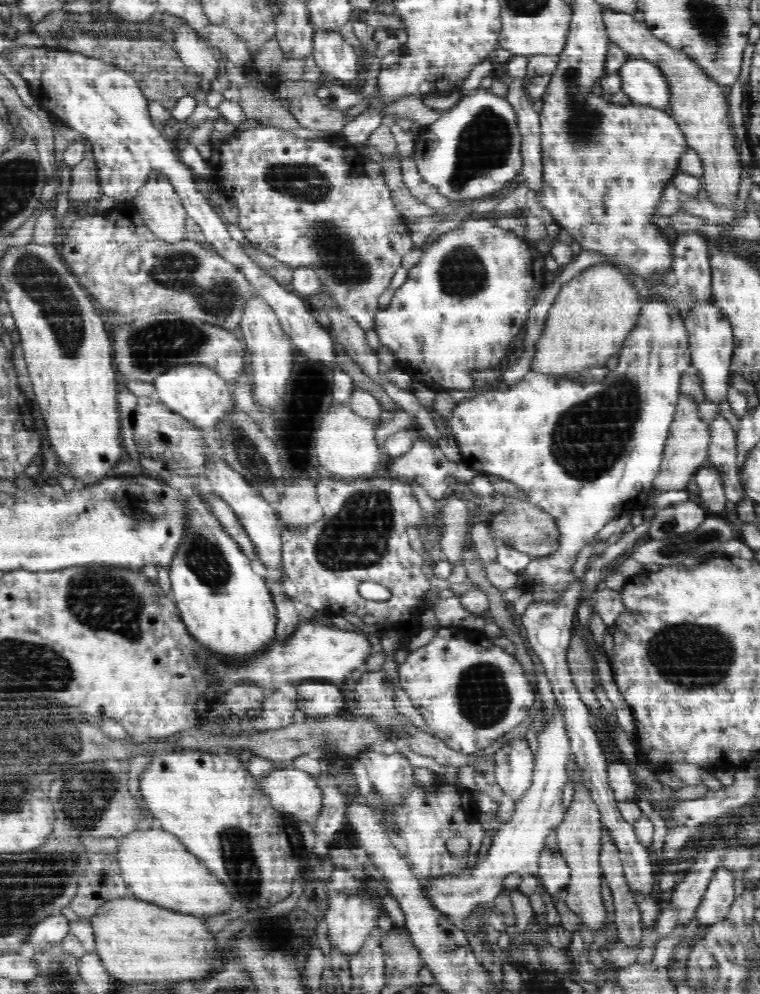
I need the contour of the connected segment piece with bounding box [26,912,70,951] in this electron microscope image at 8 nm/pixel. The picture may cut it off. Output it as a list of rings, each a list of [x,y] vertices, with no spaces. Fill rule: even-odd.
[[[60,912],[44,918],[34,925],[26,944],[32,946],[35,951],[47,950],[50,945],[61,941],[69,933],[69,922]]]

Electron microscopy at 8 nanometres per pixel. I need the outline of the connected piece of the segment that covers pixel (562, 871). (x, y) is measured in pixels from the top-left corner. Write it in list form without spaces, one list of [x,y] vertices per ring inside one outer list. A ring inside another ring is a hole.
[[[545,847],[538,857],[538,873],[551,899],[567,890],[571,870],[560,853]]]

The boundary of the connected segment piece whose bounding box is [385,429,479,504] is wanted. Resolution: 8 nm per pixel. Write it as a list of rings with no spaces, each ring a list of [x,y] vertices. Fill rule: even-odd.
[[[419,429],[418,436],[410,450],[398,459],[394,459],[392,464],[387,467],[385,474],[386,472],[396,472],[392,477],[400,478],[407,483],[416,480],[438,504],[442,503],[448,494],[454,490],[456,483],[472,482],[472,478],[476,478],[476,475],[479,474],[478,471],[468,468],[462,462],[452,463],[448,461],[439,447],[428,440],[427,436]]]

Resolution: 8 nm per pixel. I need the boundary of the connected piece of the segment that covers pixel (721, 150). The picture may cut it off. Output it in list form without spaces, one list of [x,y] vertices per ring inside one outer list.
[[[603,7],[602,18],[607,36],[630,58],[644,58],[656,66],[667,81],[671,91],[668,112],[674,118],[686,137],[689,148],[693,148],[702,159],[703,190],[710,201],[720,206],[736,206],[735,200],[742,180],[741,155],[736,152],[736,146],[730,134],[728,122],[729,102],[724,96],[724,88],[716,81],[710,80],[687,54],[679,52],[659,41],[647,29],[646,23],[634,19],[634,15],[614,11]]]

